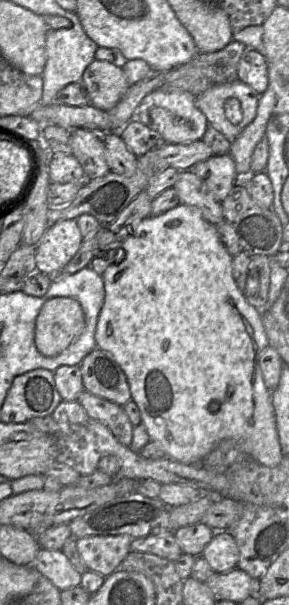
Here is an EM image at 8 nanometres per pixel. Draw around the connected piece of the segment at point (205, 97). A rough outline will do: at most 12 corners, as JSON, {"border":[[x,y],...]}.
{"border":[[236,80],[195,97],[230,142],[256,117],[259,95]]}

